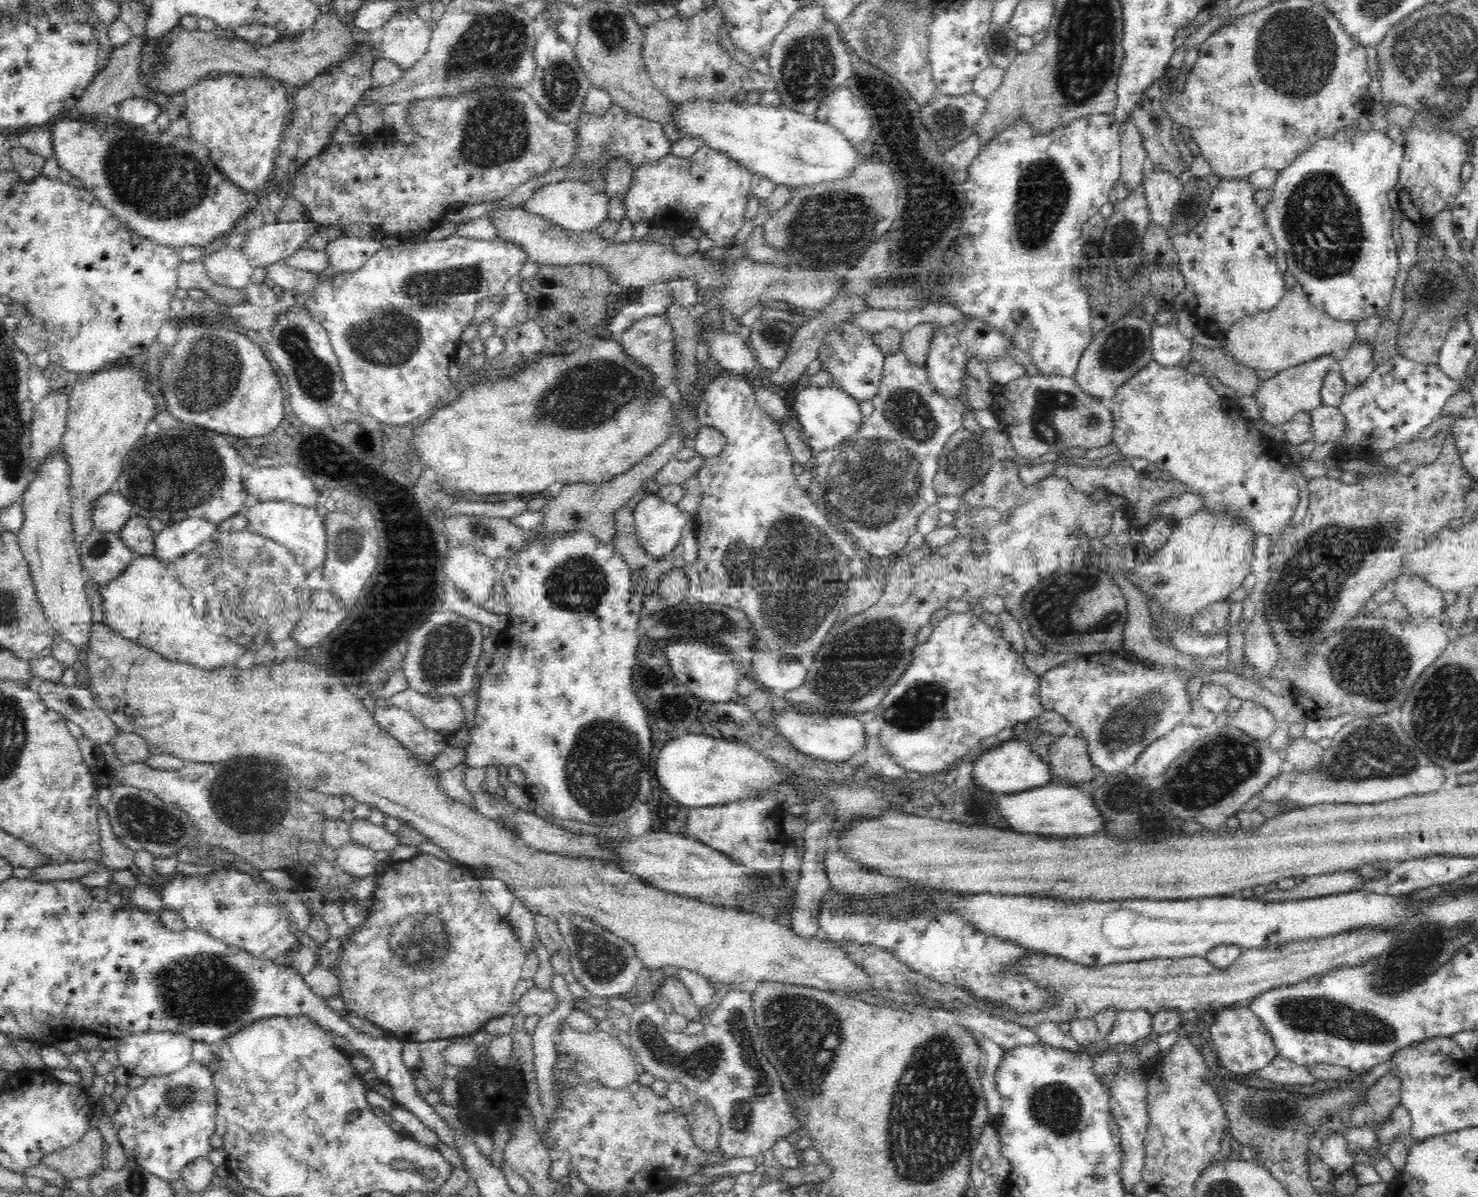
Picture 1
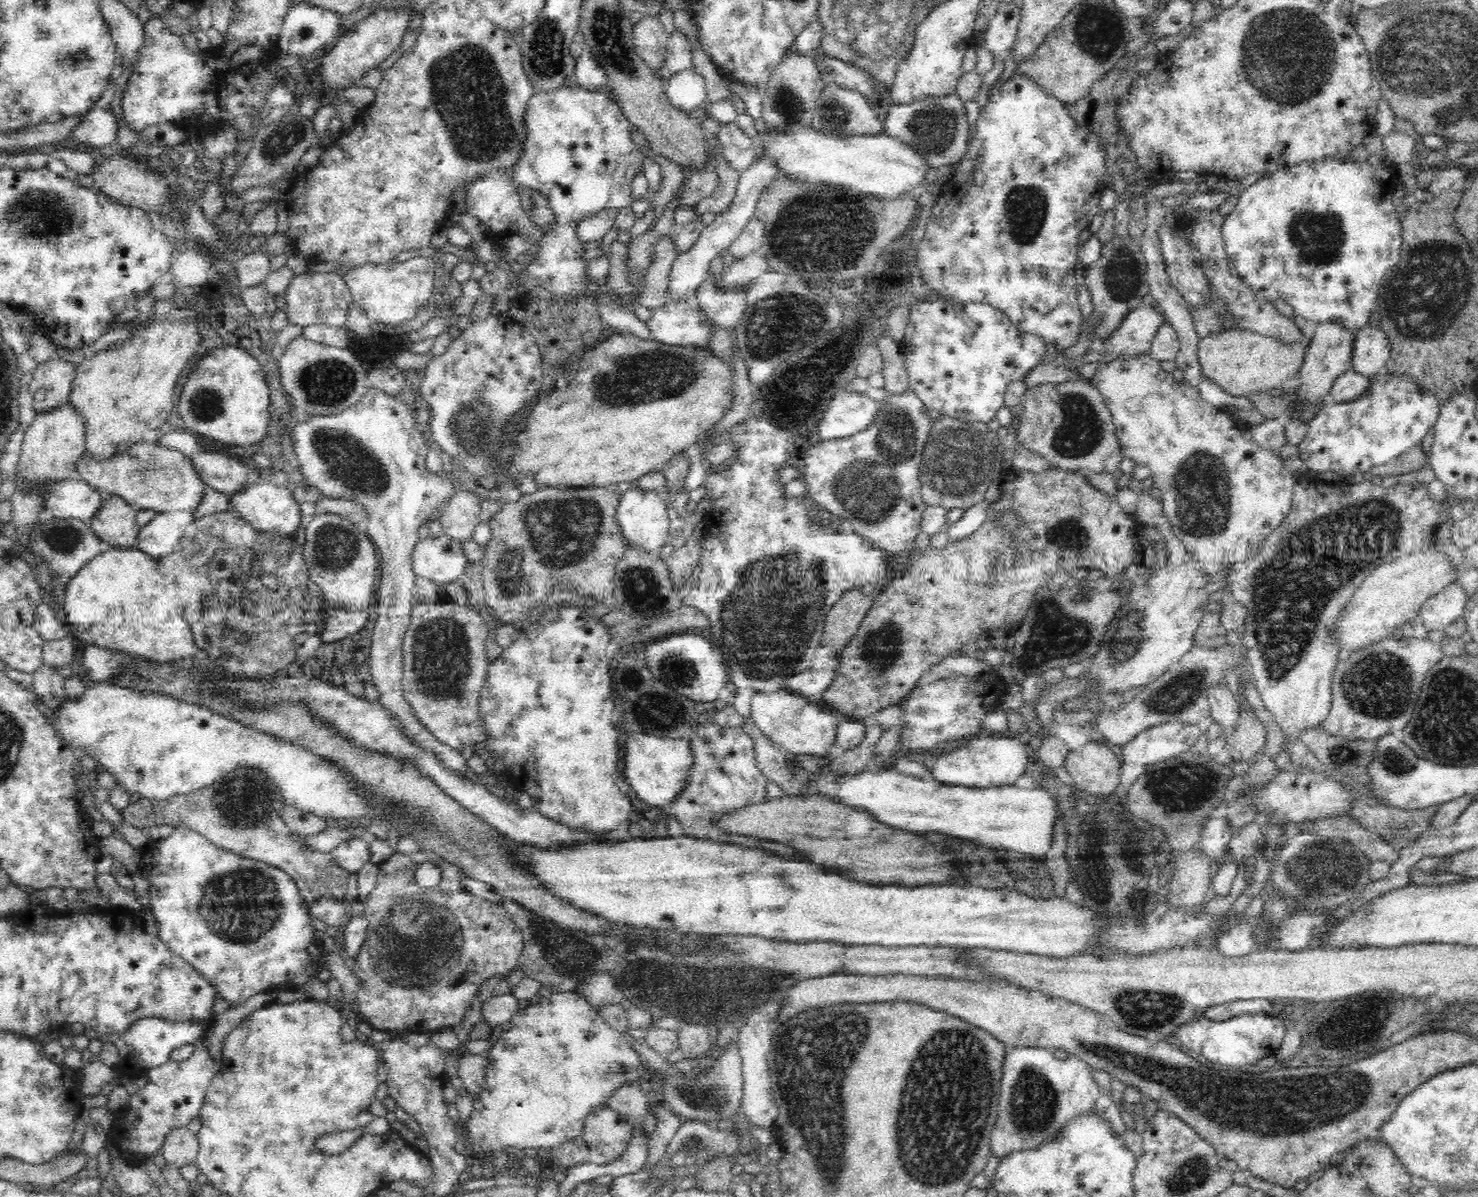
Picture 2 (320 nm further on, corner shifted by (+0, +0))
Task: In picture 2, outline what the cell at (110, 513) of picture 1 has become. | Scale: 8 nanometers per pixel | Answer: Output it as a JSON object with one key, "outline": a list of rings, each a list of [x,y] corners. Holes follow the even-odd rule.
{"outline":[[[68,479],[50,484],[44,492],[47,516],[92,521],[102,510],[104,497],[84,479]]]}

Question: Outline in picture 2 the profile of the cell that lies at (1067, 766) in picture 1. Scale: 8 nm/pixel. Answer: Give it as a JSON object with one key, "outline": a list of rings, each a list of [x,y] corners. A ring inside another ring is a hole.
{"outline":[[[1101,739],[1088,742],[1076,751],[1068,751],[1064,759],[1064,777],[1086,794],[1113,794],[1121,784],[1121,763],[1110,749],[1110,745]]]}

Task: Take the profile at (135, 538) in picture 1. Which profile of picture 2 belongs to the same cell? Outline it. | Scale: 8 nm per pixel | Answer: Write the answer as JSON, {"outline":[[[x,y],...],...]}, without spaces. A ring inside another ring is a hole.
{"outline":[[[108,496],[102,510],[92,518],[92,530],[107,547],[135,548],[141,527],[136,523],[137,511],[125,500]]]}

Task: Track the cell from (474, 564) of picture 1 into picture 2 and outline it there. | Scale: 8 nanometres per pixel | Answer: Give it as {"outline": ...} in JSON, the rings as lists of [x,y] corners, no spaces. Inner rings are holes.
{"outline":[[[448,535],[420,539],[412,554],[412,567],[417,577],[440,586],[461,578],[467,572],[469,561],[462,542]]]}

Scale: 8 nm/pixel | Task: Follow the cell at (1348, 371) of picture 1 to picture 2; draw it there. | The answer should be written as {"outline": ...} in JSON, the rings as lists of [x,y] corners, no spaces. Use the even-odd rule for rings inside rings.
{"outline":[[[1372,326],[1361,329],[1354,334],[1352,350],[1353,371],[1366,378],[1374,378],[1385,371],[1391,347],[1386,334]]]}

